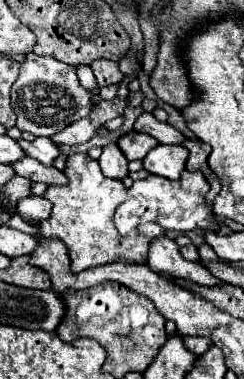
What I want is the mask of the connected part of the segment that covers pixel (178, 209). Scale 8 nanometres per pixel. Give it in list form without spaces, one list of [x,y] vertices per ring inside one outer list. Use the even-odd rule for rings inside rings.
[[[183,171],[179,181],[169,181],[159,175],[149,175],[147,179],[135,181],[127,191],[127,199],[115,211],[115,227],[121,235],[129,235],[141,223],[159,223],[165,231],[193,231],[205,229],[218,231],[220,225],[213,218],[211,207],[205,205],[205,193],[209,185],[199,171]]]

